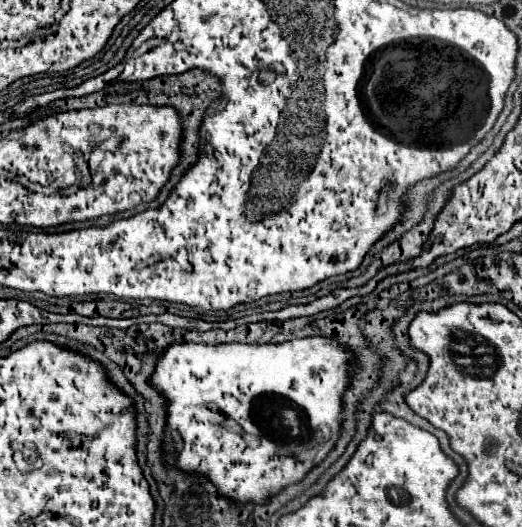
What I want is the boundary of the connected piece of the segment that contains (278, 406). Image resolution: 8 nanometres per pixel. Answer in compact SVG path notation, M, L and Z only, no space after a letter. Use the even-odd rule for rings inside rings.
M320 336L302 338L302 340L288 340L288 342L280 342L280 344L272 344L272 342L256 342L256 344L240 344L240 342L232 342L232 344L192 344L192 342L182 342L182 344L170 344L170 348L164 350L160 354L160 358L156 360L156 368L150 376L150 386L166 400L164 402L164 410L166 410L164 432L176 436L174 438L174 446L178 450L176 468L180 472L198 474L198 476L210 480L216 486L216 492L222 498L236 504L236 506L268 504L286 486L302 482L306 478L306 474L314 466L318 466L322 460L326 460L328 452L336 446L336 442L340 438L340 432L342 432L342 422L344 422L342 398L344 398L344 392L350 388L352 378L354 378L356 368L358 368L354 364L354 360L356 360L356 356L346 344L338 344L336 340L320 338ZM224 420L234 420L240 426L240 432L224 430L220 426L220 422L224 422Z

